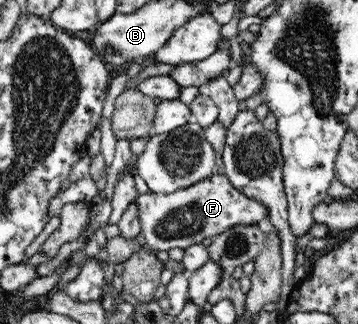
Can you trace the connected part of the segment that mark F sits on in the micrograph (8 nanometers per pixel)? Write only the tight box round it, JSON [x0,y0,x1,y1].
[138,173,267,251]

